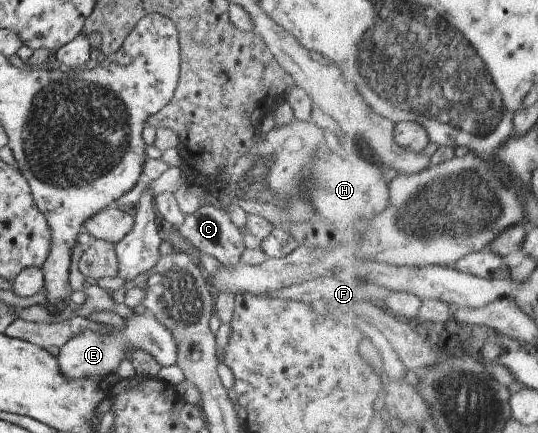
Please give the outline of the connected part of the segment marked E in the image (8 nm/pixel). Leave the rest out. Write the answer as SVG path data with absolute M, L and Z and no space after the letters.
M146 311L143 314L133 313L131 318L125 320L123 329L110 327L108 333L103 329L101 332L84 332L71 337L59 348L56 356L57 370L65 380L113 378L113 373L122 358L127 359L127 354L134 349L149 353L160 367L168 367L176 361L177 347L171 333Z

